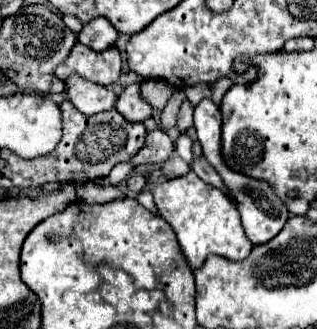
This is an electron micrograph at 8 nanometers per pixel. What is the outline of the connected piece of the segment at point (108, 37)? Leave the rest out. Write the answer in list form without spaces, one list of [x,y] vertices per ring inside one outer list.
[[[97,17],[97,21],[91,21],[89,25],[83,25],[81,33],[79,33],[79,43],[95,49],[95,51],[103,51],[115,45],[119,33],[113,29],[113,25],[109,25],[109,21],[105,21],[105,17]]]

